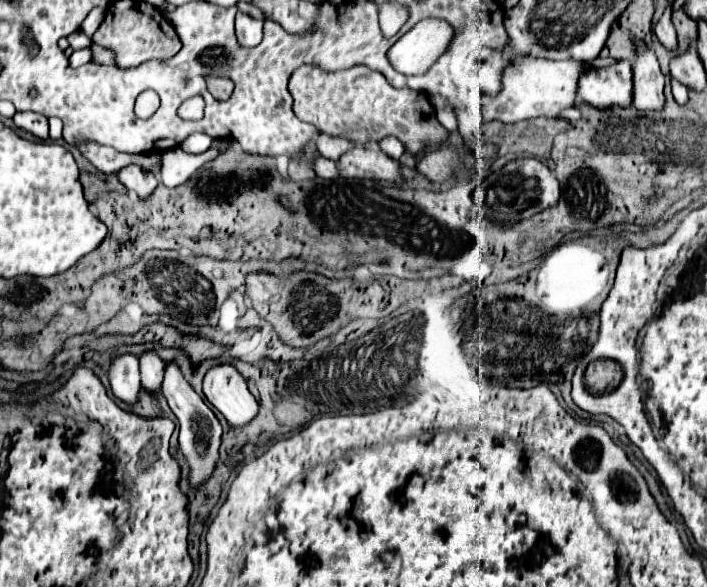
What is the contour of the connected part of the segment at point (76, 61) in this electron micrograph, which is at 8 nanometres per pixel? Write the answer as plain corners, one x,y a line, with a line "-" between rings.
81,48
81,50
75,50
71,56
69,56
69,66
77,68
77,66
83,66
91,60
91,50
89,48

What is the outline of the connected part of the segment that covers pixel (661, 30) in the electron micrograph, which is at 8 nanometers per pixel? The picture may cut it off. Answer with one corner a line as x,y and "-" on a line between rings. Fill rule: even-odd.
667,8
659,18
659,22
655,24
655,34
663,46
667,46
669,50
677,50
677,36
671,24
671,8

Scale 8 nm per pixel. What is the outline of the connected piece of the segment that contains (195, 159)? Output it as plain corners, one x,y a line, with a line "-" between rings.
224,138
220,149
211,148
205,154
187,154
179,146
173,148
173,150
169,150
169,152
163,152
163,168
161,168
159,180
165,186
169,186
169,188
183,184
185,180
189,180
193,176
193,172
201,164
205,164
205,162
213,160
217,154
222,154
229,150
227,142
229,141

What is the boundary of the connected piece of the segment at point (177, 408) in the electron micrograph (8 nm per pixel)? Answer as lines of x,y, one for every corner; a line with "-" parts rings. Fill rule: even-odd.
163,362
163,364
165,364
165,380
161,386
161,394
179,420
179,426
181,426
179,446
181,446
181,450
191,466
191,484
201,486
201,482
209,480
209,476
213,474
213,468
215,468
217,458
219,458
221,424
215,418
215,414
211,412
211,408
203,402
203,398
199,394
195,394
191,384
183,378
177,364
173,364
173,362

